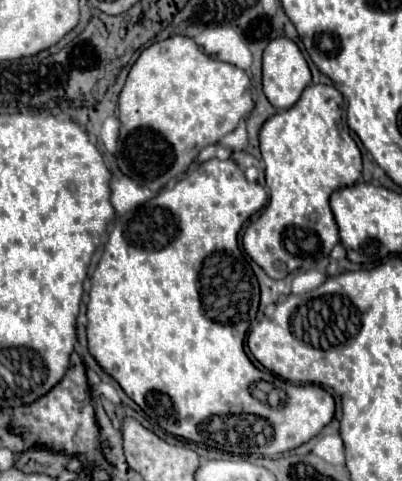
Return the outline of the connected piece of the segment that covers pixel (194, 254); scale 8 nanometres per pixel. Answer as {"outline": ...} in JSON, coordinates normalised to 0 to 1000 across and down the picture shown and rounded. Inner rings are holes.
{"outline":[[[527,328],[507,341],[498,341],[488,353],[478,353],[473,362],[463,362],[448,378],[438,378],[428,391],[403,395],[388,412],[368,416],[363,424],[353,424],[348,432],[338,432],[333,441],[318,441],[308,449],[294,449],[284,462],[284,478],[269,491],[269,507],[259,516],[259,528],[224,578],[229,586],[229,603],[224,603],[224,628],[219,628],[219,728],[224,736],[244,748],[244,757],[303,802],[303,811],[378,869],[388,873],[408,894],[418,894],[433,906],[448,906],[458,915],[488,919],[488,923],[507,923],[517,931],[537,931],[552,940],[572,940],[572,944],[647,944],[662,952],[682,952],[687,944],[731,936],[741,927],[751,927],[756,919],[766,919],[771,911],[781,911],[811,881],[821,881],[826,865],[831,865],[831,827],[786,798],[726,798],[711,794],[701,786],[687,786],[672,773],[642,769],[622,744],[607,732],[607,699],[612,686],[622,678],[622,665],[637,661],[642,649],[642,628],[647,628],[647,603],[642,603],[642,582],[617,549],[617,541],[607,541],[607,528],[592,511],[592,482],[607,470],[607,462],[647,441],[667,420],[667,403],[647,383],[627,383],[612,374],[607,358],[587,345],[582,333],[542,333]],[[577,532],[582,532],[582,603],[577,603]],[[617,865],[647,865],[662,869],[677,886],[677,902],[667,902],[672,911],[662,919],[637,919],[627,906],[627,881],[607,881],[607,873]]]}

